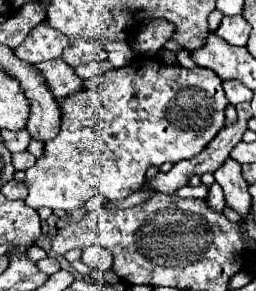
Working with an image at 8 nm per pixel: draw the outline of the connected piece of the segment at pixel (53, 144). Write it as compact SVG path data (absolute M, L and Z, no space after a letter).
M136 57L132 65L98 75L90 79L88 85L82 85L82 89L72 93L72 97L58 101L62 111L60 133L56 139L44 143L44 155L28 169L24 185L30 193L24 201L32 209L50 207L66 213L82 207L96 195L104 195L112 203L122 201L144 185L144 173L150 167L196 157L226 125L226 105L228 99L220 77L204 67L186 69L180 65L164 65L154 57Z

